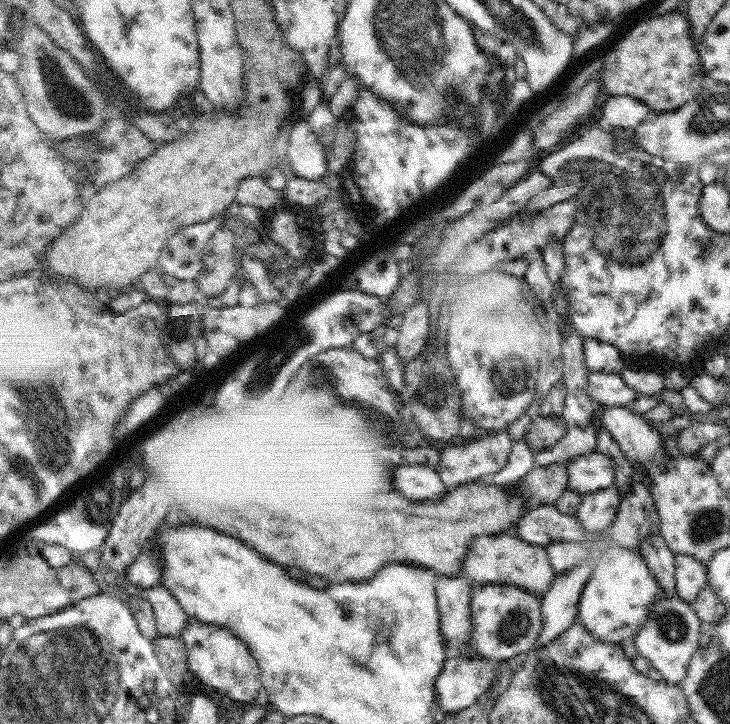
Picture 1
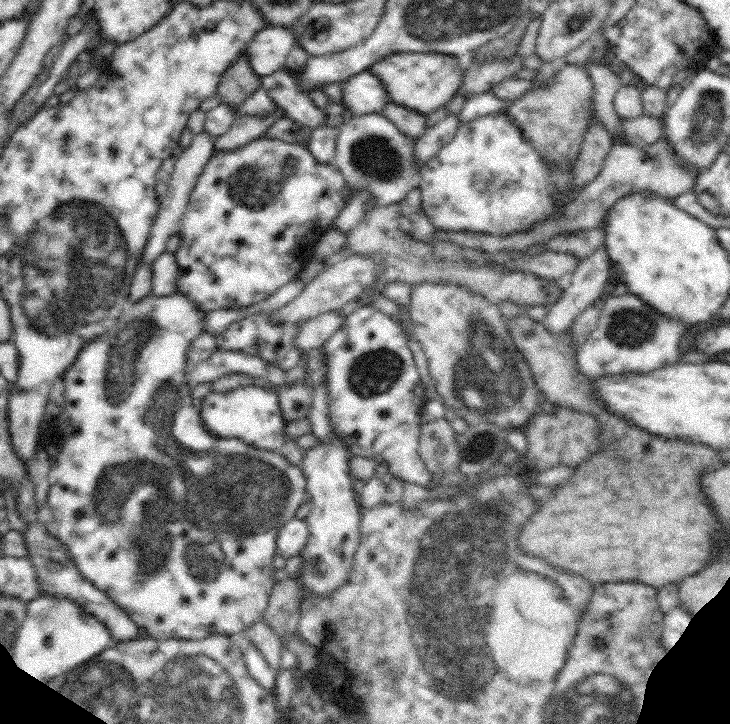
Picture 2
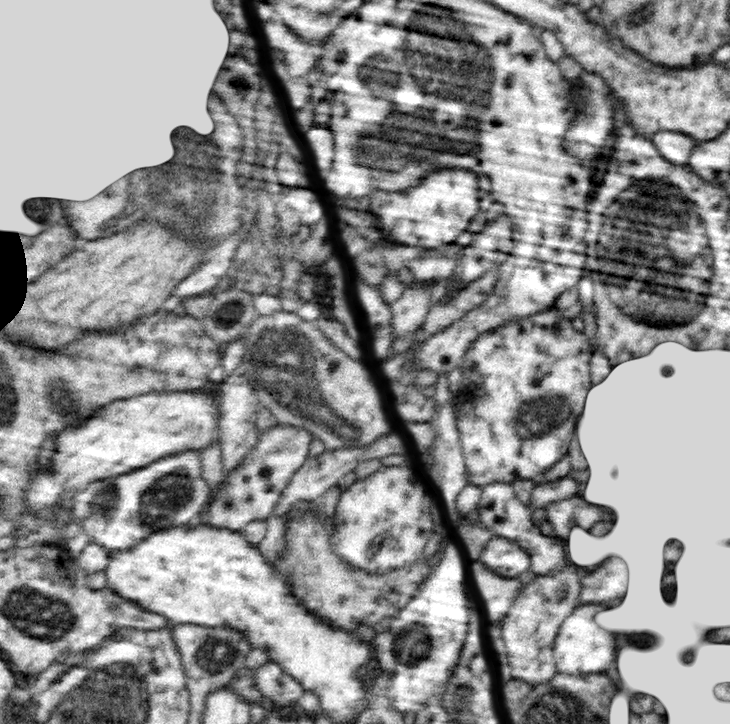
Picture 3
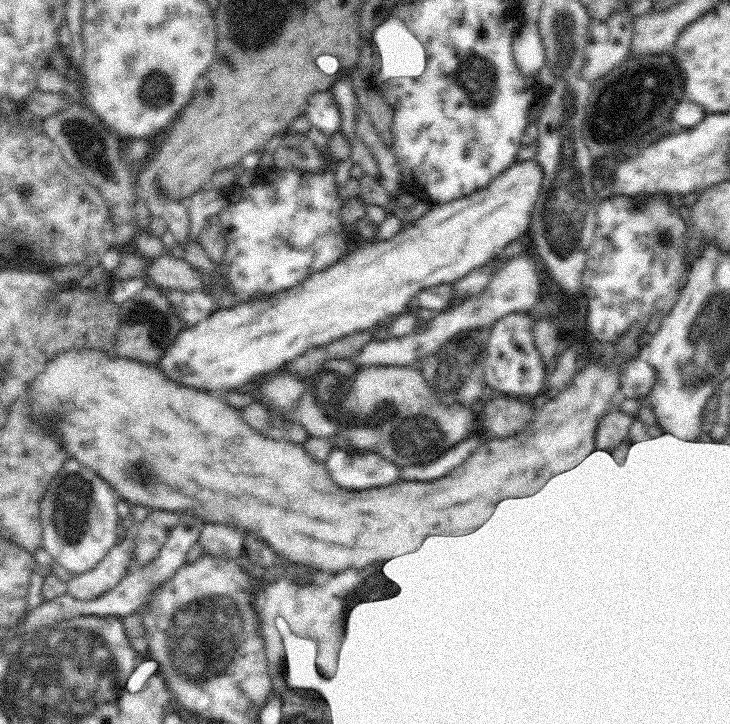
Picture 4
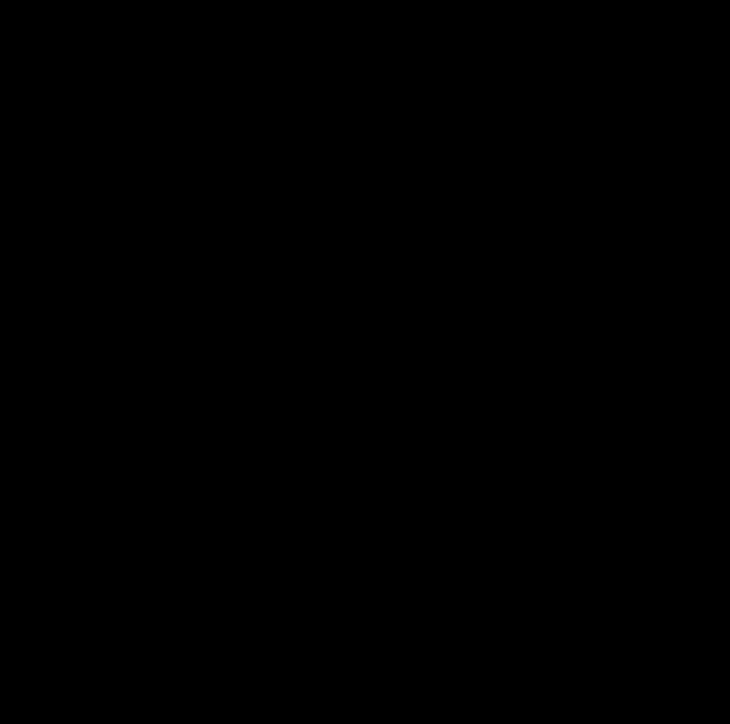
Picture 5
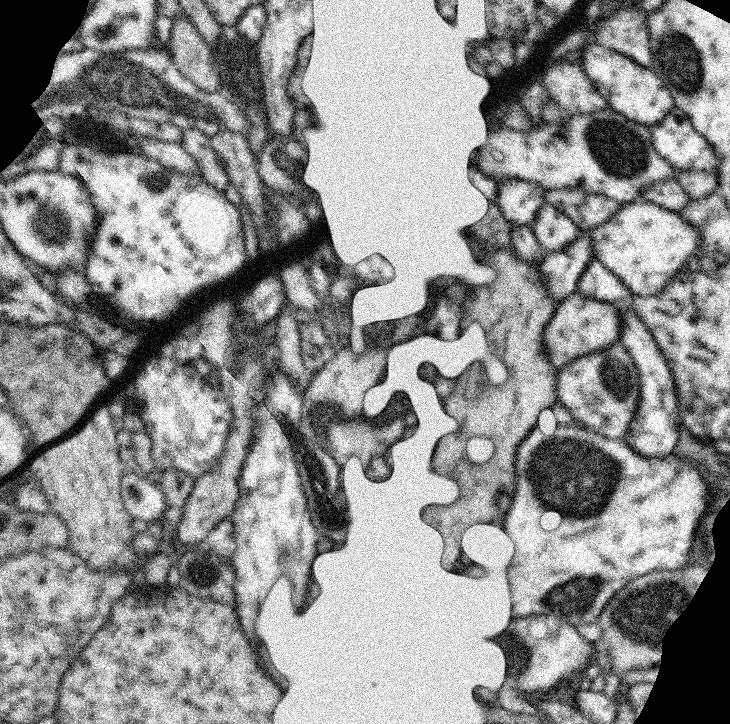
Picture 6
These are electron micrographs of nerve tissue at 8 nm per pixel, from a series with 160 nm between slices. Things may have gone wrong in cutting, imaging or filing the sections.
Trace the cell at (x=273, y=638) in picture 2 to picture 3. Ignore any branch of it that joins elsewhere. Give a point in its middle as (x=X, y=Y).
(x=301, y=58)

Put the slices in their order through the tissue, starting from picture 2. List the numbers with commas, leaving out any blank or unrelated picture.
2, 3, 1, 6, 4

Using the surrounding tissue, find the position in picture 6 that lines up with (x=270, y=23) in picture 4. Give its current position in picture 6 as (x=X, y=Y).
(x=7, y=342)

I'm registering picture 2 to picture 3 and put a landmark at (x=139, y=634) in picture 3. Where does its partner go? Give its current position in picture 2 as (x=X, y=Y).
(x=723, y=220)

